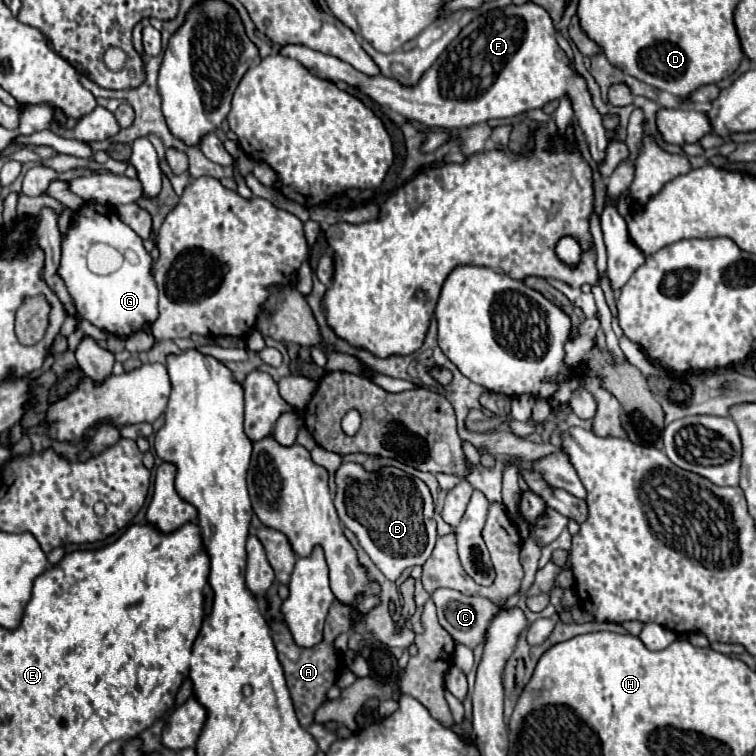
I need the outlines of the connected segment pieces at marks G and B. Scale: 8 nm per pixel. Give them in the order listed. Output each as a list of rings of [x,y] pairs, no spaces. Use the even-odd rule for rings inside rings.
[[[85,203],[75,213],[71,225],[67,227],[67,235],[61,237],[61,265],[57,275],[63,279],[77,313],[111,335],[125,339],[139,331],[145,323],[153,323],[159,315],[157,287],[151,277],[151,257],[145,251],[141,237],[123,221],[119,221],[119,215],[113,207]],[[91,243],[107,243],[115,247],[125,257],[123,267],[107,277],[93,275],[85,263],[85,255]]]
[[[343,463],[335,471],[335,509],[337,515],[359,541],[363,551],[389,579],[397,581],[407,567],[425,565],[435,545],[433,499],[429,487],[397,467],[367,471],[361,463]]]

